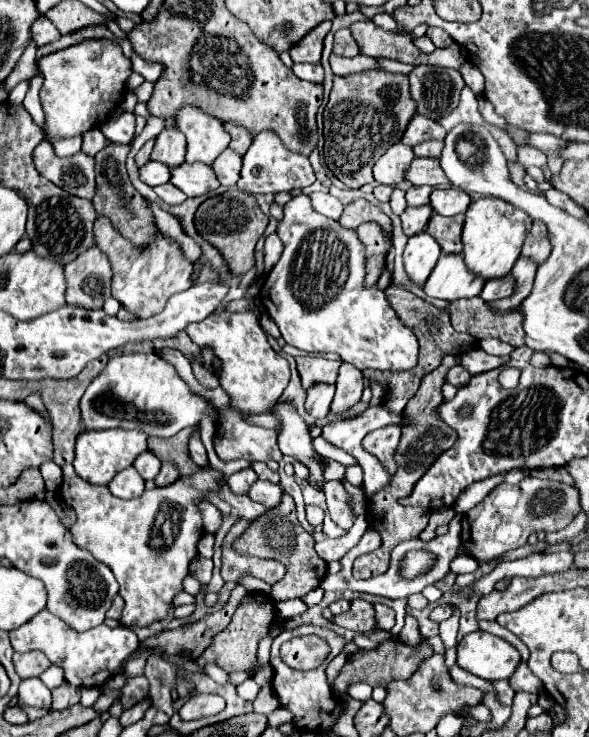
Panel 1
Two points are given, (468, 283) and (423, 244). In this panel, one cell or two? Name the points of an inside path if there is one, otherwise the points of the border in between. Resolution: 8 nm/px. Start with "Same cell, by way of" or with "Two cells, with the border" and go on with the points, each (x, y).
Two cells, with the border (423, 287), (425, 285), (425, 282), (429, 279), (429, 276), (431, 275), (433, 268), (435, 268), (437, 262), (440, 260), (442, 253)

